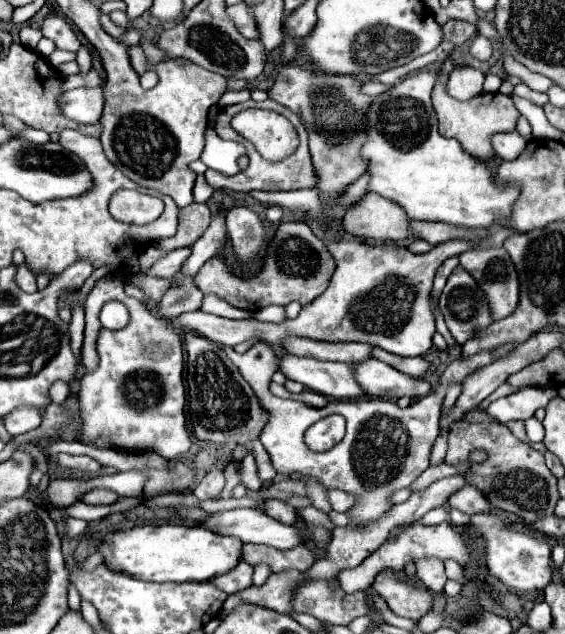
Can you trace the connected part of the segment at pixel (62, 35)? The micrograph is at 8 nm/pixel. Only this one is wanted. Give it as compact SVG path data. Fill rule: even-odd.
M47 16L43 26L41 26L41 32L45 38L53 40L55 46L59 50L69 50L69 52L77 52L81 48L81 42L77 38L77 34L73 32L71 24L67 20L63 20L61 16Z

